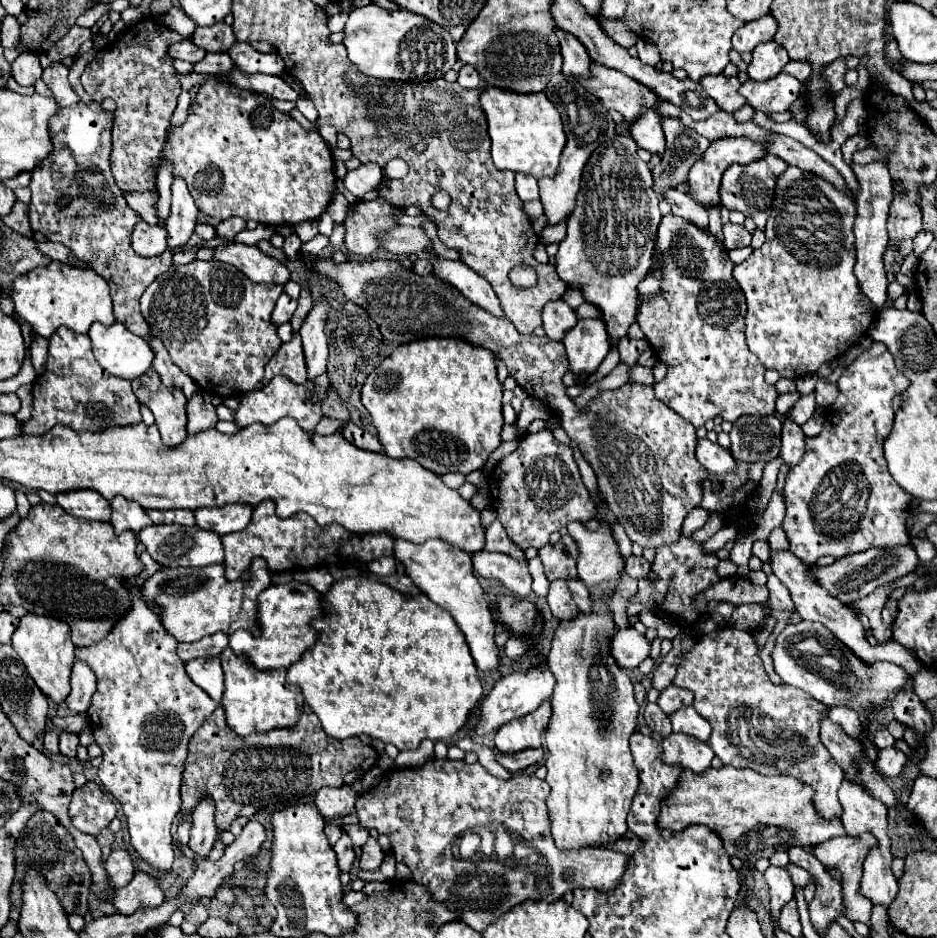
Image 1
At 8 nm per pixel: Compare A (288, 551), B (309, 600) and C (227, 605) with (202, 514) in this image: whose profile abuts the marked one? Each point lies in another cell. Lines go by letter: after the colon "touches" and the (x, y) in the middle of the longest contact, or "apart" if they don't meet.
A: touches (242, 528)
B: apart
C: apart

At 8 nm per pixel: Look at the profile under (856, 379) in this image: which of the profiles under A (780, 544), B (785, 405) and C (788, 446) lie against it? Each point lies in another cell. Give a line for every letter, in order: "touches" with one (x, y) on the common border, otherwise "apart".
A: touches (787, 536)
B: apart
C: touches (803, 453)

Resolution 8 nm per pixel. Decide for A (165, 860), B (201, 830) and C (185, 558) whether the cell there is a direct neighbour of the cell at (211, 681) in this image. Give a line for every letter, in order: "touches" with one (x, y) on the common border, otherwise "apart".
A: touches (199, 686)
B: apart
C: apart

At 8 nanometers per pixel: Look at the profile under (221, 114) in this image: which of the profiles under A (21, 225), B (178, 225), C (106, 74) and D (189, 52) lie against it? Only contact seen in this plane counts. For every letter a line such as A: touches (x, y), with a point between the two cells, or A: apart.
A: apart
B: touches (189, 190)
C: touches (165, 141)
D: apart

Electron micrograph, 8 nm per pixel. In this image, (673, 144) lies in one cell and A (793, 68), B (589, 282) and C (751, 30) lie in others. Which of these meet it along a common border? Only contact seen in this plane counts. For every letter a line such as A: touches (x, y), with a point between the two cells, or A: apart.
A: apart
B: touches (653, 184)
C: apart

